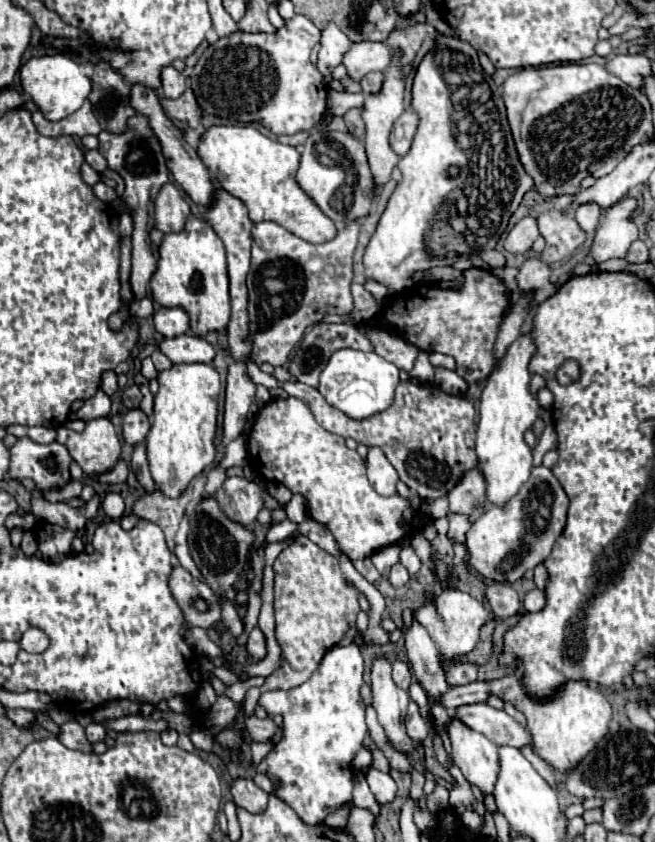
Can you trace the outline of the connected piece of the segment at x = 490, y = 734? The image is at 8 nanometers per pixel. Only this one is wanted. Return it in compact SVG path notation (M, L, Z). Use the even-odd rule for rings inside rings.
M471 703L459 705L455 709L455 719L463 721L469 729L485 735L495 745L511 745L511 747L525 747L531 745L531 733L521 727L515 719L511 719L505 711L497 711L487 703Z

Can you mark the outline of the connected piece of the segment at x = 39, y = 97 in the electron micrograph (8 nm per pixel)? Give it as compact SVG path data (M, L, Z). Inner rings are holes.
M65 53L55 55L39 55L31 57L21 69L21 87L27 95L31 95L37 109L45 115L49 121L59 121L71 113L75 113L91 93L91 79L81 71L81 65L73 61Z

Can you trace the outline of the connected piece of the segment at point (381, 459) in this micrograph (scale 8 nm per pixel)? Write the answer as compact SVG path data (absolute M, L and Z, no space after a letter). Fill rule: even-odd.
M371 447L369 455L367 455L367 477L373 485L373 489L383 495L383 497L391 497L397 493L397 481L399 475L395 471L395 467L387 461L387 457L383 455L383 451L379 447Z

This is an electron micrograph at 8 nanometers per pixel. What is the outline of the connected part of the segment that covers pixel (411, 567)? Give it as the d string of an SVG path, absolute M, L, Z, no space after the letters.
M405 545L405 547L401 549L399 561L403 563L403 567L405 567L405 569L407 569L411 575L415 575L415 573L419 571L419 567L421 567L421 561L419 561L419 557L415 555L415 551L413 551L409 545Z

